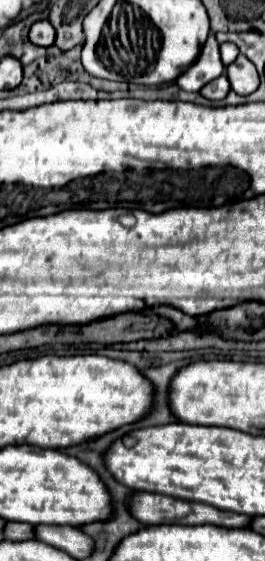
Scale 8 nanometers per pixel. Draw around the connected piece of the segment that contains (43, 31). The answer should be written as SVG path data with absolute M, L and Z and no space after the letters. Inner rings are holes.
M46 19L34 23L32 29L30 29L30 39L32 39L32 43L36 43L36 45L40 45L40 47L50 47L50 45L54 45L54 37L56 37L56 31L54 31L54 27L50 25L50 21L46 21Z

